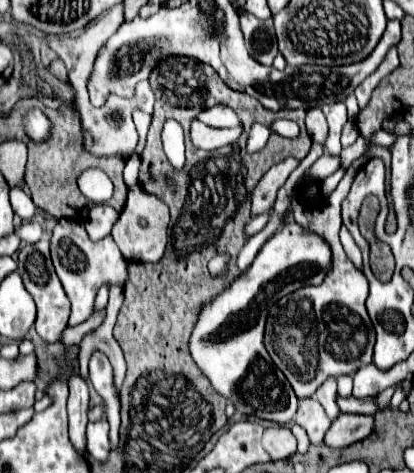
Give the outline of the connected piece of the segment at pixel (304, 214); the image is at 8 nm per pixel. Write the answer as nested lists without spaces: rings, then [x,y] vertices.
[[[323,155],[319,157],[299,179],[295,193],[291,197],[291,215],[293,219],[319,233],[329,241],[335,253],[335,267],[329,277],[317,287],[303,287],[295,293],[281,297],[273,311],[267,315],[264,345],[267,353],[271,355],[273,363],[283,371],[289,379],[291,387],[295,389],[299,399],[313,397],[315,391],[329,379],[339,379],[341,375],[353,375],[363,365],[373,363],[373,345],[375,345],[375,329],[365,309],[365,299],[369,293],[369,281],[361,269],[357,269],[349,257],[345,255],[339,243],[339,227],[341,215],[331,215],[323,219],[323,211],[305,207],[297,199],[299,185],[307,181],[323,181],[331,173],[339,169],[339,157]]]

